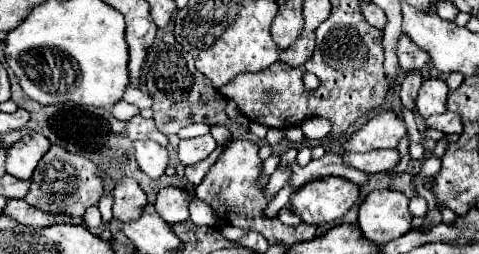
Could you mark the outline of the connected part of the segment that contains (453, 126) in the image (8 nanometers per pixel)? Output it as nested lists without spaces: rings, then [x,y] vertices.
[[[445,112],[439,116],[429,116],[429,120],[423,120],[427,128],[441,130],[445,134],[459,134],[461,132],[461,118],[453,112]]]

